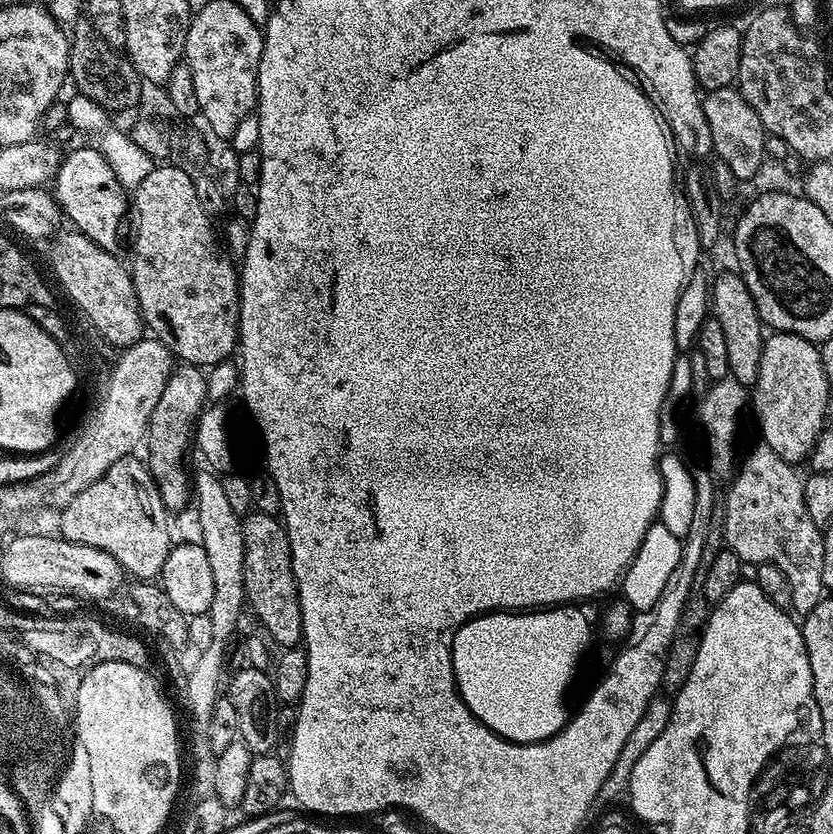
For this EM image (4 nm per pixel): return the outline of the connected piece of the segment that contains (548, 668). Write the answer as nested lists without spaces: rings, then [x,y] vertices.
[[[544,606],[539,610],[497,610],[485,612],[482,616],[474,616],[461,624],[454,634],[452,643],[452,656],[450,663],[456,675],[456,688],[460,691],[461,698],[466,702],[466,706],[486,727],[492,732],[496,732],[504,740],[510,740],[513,744],[538,744],[541,740],[548,740],[552,736],[558,735],[563,730],[564,725],[570,719],[568,704],[564,699],[568,696],[568,687],[572,684],[572,679],[576,676],[576,671],[580,668],[580,658],[587,654],[588,647],[592,644],[592,628],[588,625],[588,616],[580,606]]]

